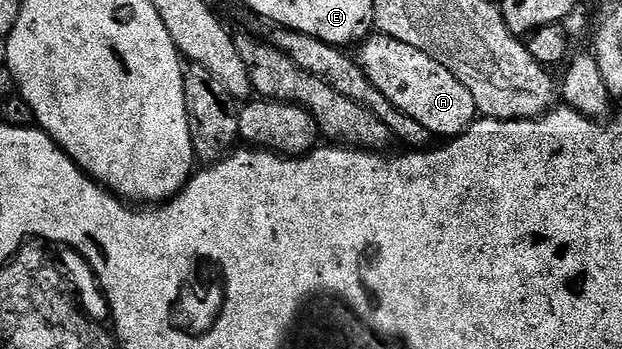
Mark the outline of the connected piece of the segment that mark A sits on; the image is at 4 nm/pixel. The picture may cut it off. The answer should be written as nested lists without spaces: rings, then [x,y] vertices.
[[[383,34],[369,35],[358,51],[366,78],[370,78],[370,82],[374,82],[374,86],[378,86],[402,114],[408,114],[414,122],[426,126],[433,137],[460,136],[477,119],[474,94],[470,94],[446,66],[438,66],[430,54],[422,54],[422,50],[414,50],[414,46],[406,46],[406,42],[398,42]]]

